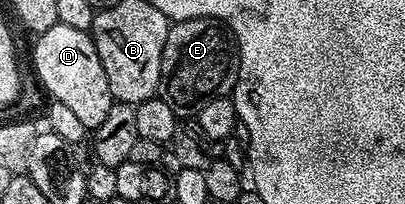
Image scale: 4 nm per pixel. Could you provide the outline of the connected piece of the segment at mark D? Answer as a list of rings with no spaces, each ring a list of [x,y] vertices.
[[[56,24],[45,33],[35,38],[36,46],[32,49],[32,65],[36,68],[36,77],[44,84],[44,89],[51,100],[62,103],[80,120],[86,131],[102,127],[106,114],[114,104],[110,83],[98,59],[96,44],[92,42],[91,32],[83,33],[75,27]]]

